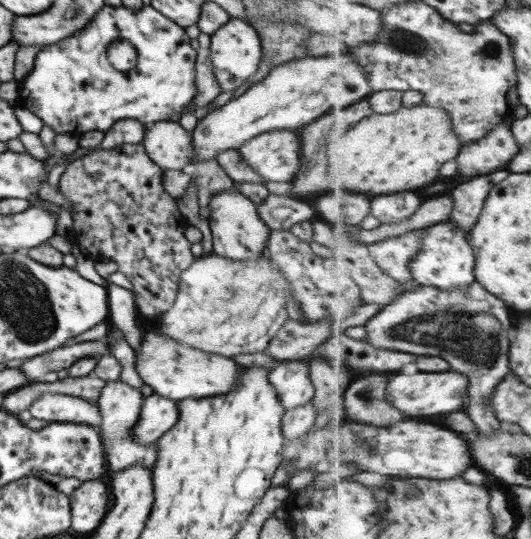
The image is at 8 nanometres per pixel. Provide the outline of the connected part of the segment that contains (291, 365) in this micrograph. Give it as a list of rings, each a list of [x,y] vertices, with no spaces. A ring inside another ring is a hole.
[[[305,359],[277,363],[276,367],[268,372],[268,381],[270,385],[274,385],[285,411],[300,407],[314,397],[315,387]]]

